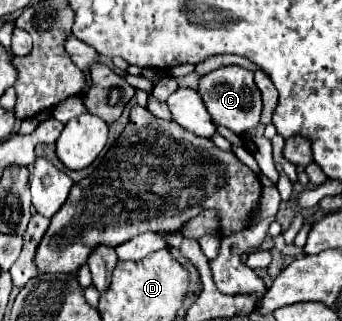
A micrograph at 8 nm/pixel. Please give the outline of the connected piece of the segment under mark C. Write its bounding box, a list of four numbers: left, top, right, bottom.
[199,66,261,134]

